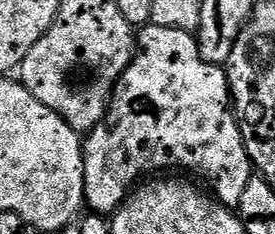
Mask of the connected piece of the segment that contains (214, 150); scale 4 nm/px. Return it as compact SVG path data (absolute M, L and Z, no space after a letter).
M152 23L144 26L144 28L136 34L133 62L127 67L127 71L123 71L121 78L117 80L117 87L113 91L113 100L109 103L109 109L105 112L105 117L102 121L100 121L95 128L89 130L87 136L84 138L83 148L85 151L85 203L86 206L97 215L103 215L103 213L112 215L116 213L117 210L120 209L121 204L125 202L126 197L129 196L134 186L142 179L148 178L150 175L160 174L157 173L160 169L169 169L165 171L186 169L187 172L194 173L194 175L189 174L194 178L202 177L202 179L197 179L200 179L208 186L212 196L216 197L222 205L230 207L240 206L241 200L243 199L243 190L247 187L247 183L251 178L255 176L253 162L249 160L245 140L241 134L241 122L238 121L236 112L231 104L228 72L226 72L222 66L212 65L203 59L203 55L199 51L197 39L194 34L188 33L187 31L175 31L171 27L159 27Z

